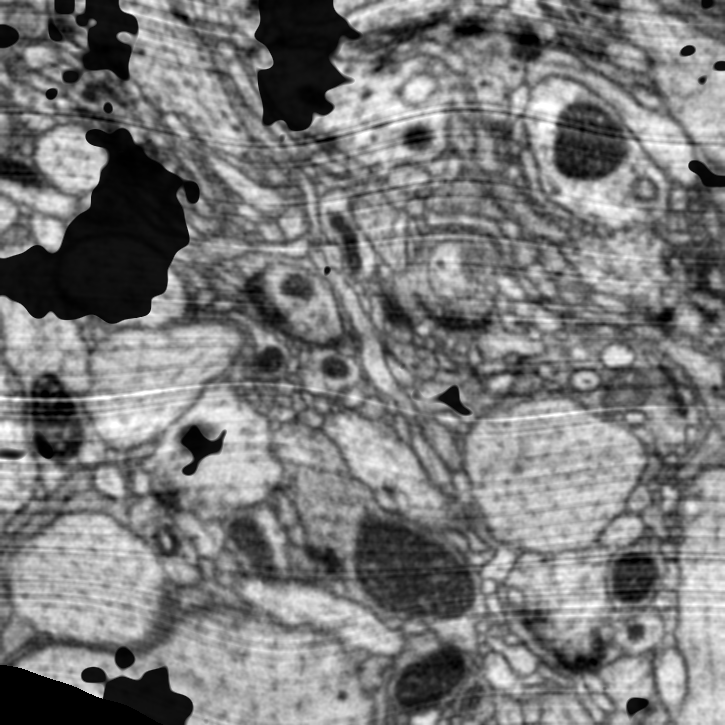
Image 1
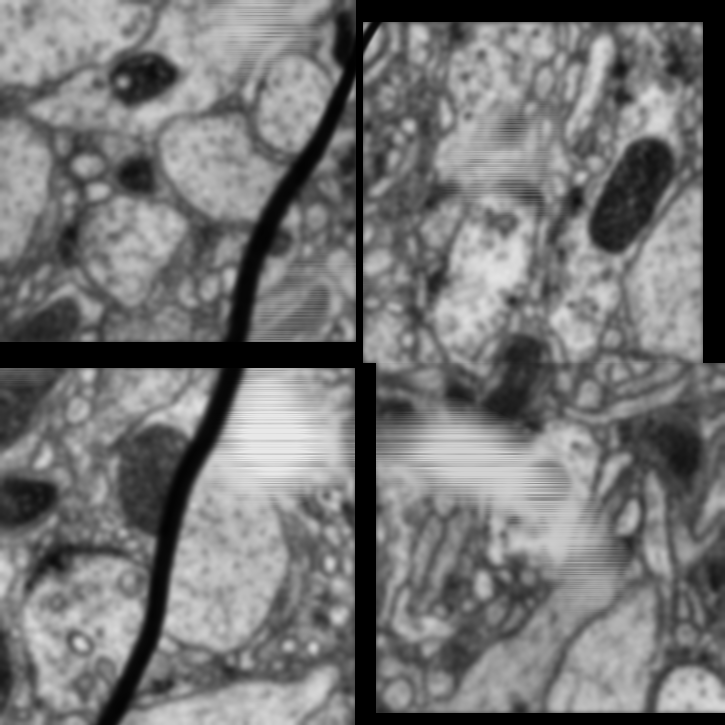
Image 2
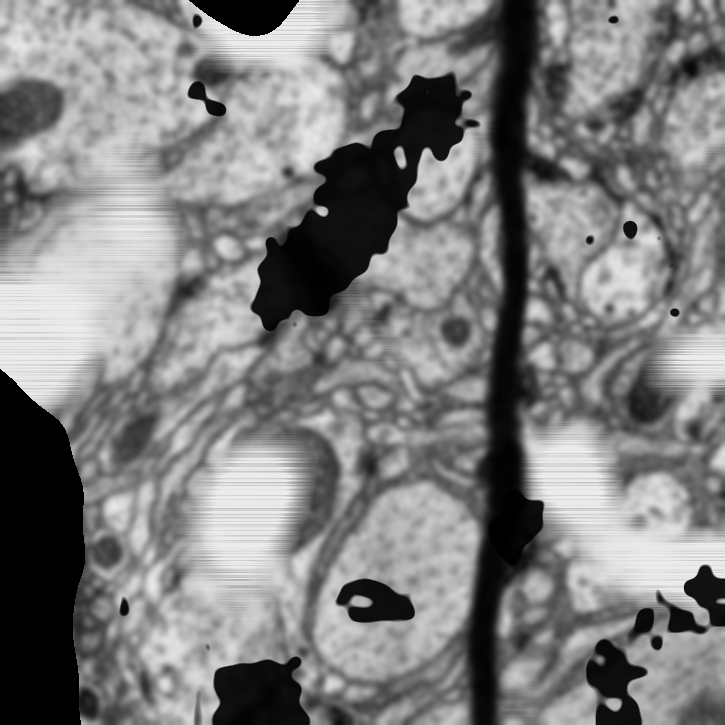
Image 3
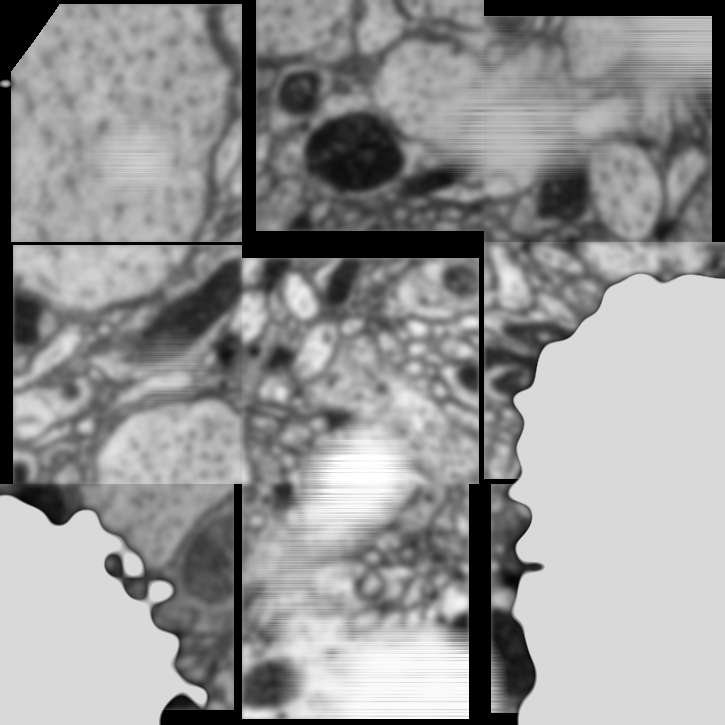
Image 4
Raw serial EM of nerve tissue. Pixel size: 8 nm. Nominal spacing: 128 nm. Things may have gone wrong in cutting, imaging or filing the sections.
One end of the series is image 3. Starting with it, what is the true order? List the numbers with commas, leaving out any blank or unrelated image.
3, 2, 1, 4

